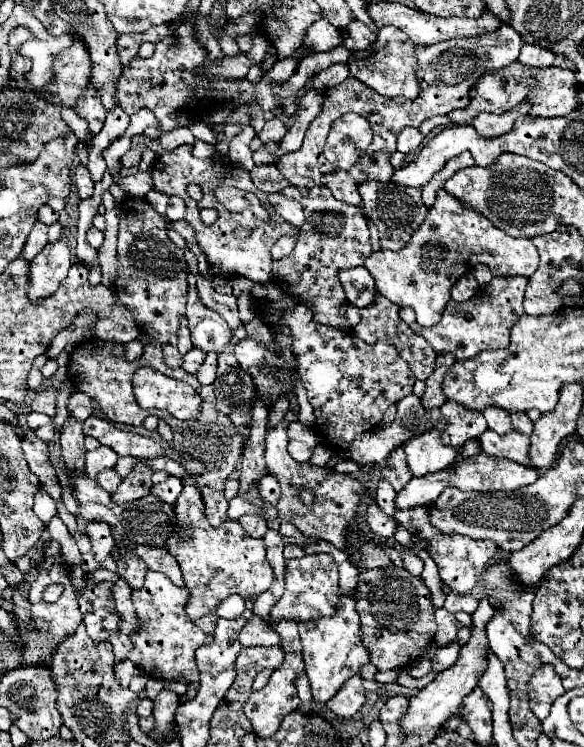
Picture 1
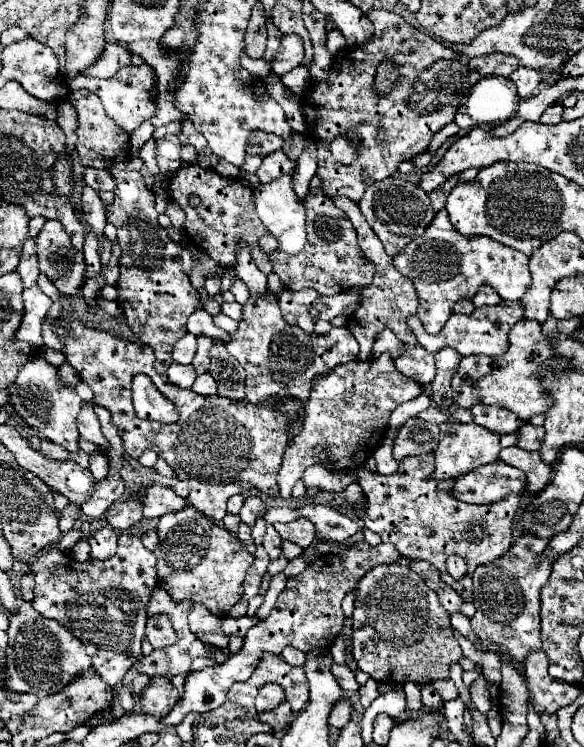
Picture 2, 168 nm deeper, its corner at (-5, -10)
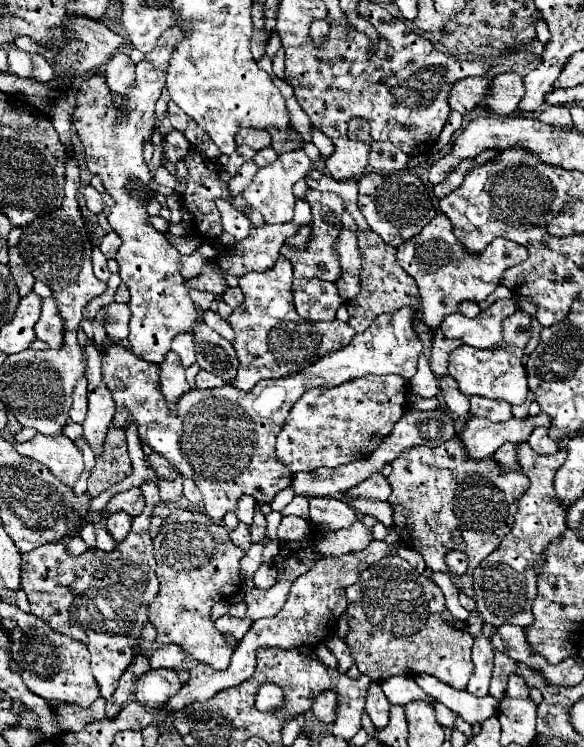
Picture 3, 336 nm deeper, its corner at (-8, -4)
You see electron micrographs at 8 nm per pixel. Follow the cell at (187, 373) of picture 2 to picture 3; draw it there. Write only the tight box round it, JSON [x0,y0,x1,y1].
[160,351,190,405]

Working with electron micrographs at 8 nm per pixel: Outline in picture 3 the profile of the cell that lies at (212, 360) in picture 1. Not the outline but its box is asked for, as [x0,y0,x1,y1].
[196,369,224,389]

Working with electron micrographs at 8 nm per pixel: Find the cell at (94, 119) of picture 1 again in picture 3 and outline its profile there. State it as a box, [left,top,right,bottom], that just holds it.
[72,25,200,363]

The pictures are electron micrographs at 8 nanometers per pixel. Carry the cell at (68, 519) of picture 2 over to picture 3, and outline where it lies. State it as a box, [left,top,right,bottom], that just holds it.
[22,481,160,719]

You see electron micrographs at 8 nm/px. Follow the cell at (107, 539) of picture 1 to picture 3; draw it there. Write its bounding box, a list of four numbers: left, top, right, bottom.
[96,529,116,551]

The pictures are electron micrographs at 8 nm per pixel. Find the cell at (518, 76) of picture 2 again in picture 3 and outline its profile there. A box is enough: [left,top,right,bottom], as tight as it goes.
[486,71,526,115]

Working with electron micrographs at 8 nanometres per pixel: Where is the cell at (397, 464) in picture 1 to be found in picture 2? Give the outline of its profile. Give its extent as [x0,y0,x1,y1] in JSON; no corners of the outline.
[359,453,521,599]

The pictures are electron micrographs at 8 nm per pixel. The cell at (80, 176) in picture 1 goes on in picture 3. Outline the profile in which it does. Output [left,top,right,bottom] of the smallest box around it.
[82,185,104,215]

